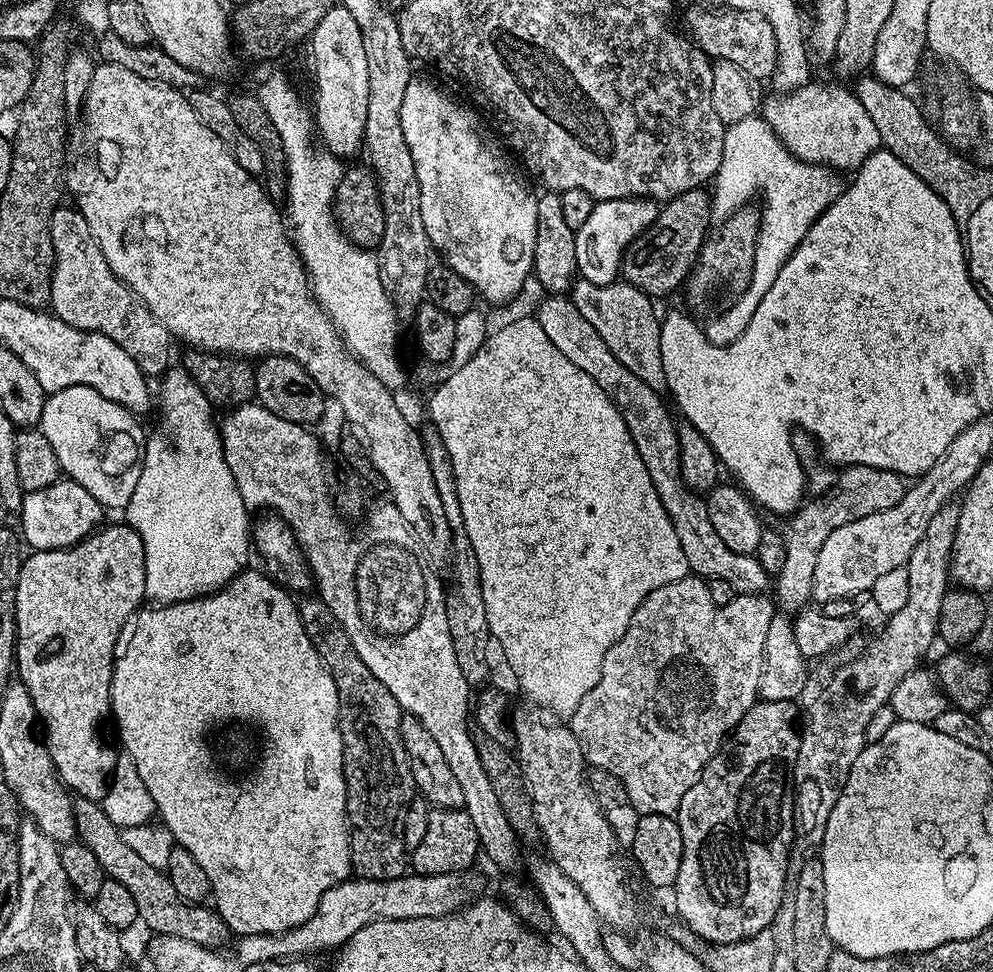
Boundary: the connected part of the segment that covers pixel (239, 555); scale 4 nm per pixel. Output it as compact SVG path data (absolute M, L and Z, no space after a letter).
M180 366L173 367L163 377L162 383L160 420L164 423L165 434L172 439L172 445L164 440L147 441L138 486L134 486L134 494L130 494L130 502L122 510L123 515L128 515L125 516L127 524L136 531L138 538L142 538L146 562L144 595L160 606L197 600L225 588L239 572L249 567L248 552L250 556L252 544L248 520L250 509L244 504L234 474L230 474L230 466L226 466L220 430L217 421L212 421L214 408L205 389Z

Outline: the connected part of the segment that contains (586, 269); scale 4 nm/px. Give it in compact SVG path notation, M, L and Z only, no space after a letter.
M641 196L618 198L617 200L598 200L590 218L575 232L574 254L579 279L596 284L614 283L620 276L620 263L624 252L656 220L661 205Z

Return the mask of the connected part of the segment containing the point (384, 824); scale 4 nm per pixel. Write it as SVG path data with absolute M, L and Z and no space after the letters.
M319 598L303 600L299 601L298 607L304 629L334 678L340 703L348 823L353 833L361 832L368 839L351 841L352 871L366 880L393 880L406 872L404 819L410 802L417 795L400 737L402 709L394 694L366 670L366 662L358 658L358 650L354 650L346 630L342 630L338 618L334 618L324 601Z

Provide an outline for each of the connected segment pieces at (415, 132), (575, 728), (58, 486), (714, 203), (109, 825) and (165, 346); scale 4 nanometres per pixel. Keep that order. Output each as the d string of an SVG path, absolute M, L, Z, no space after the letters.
M414 78L410 86L406 86L402 102L402 134L406 134L406 146L410 146L414 157L414 170L418 170L422 222L433 249L443 263L470 282L481 301L504 304L514 299L532 276L534 234L538 228L536 196L528 193L507 158L492 145L491 138L484 133L481 113L472 108L451 100L442 89Z
M689 574L678 578L678 582L658 586L658 590L651 592L642 602L642 606L638 606L626 634L622 634L622 638L618 638L618 642L614 642L614 646L606 650L600 681L596 683L594 690L590 690L590 694L586 694L586 698L582 698L582 702L578 702L578 710L574 710L574 714L570 717L570 727L582 746L585 761L592 768L601 768L617 776L626 786L626 794L630 794L630 802L636 807L637 812L645 816L650 814L671 816L679 813L680 803L686 790L690 790L690 786L698 782L702 770L716 757L716 753L725 747L730 733L740 724L740 719L758 703L760 679L764 669L766 630L770 630L770 622L774 615L774 609L768 598L764 594L755 596L738 594L726 606L718 606L714 598L710 598L708 581L695 574Z
M61 478L55 480L50 486L46 486L46 490L34 490L25 495L18 513L18 519L20 519L18 532L23 543L27 547L29 544L29 549L49 552L68 548L71 544L77 544L78 541L92 535L103 521L100 519L104 515L106 515L104 505L97 502L94 494L86 490L86 486L78 486L78 482Z
M760 114L742 118L742 122L727 125L722 146L722 162L716 171L710 188L712 215L727 218L739 212L760 191L764 209L759 209L760 233L756 243L756 257L752 279L745 292L741 292L735 304L727 310L713 315L702 331L709 340L731 344L750 326L750 318L762 302L762 296L774 282L778 270L790 258L792 251L806 238L806 230L844 193L846 180L837 169L822 164L811 164L799 160L779 140Z
M77 799L73 803L72 813L76 816L76 830L81 843L94 850L94 858L98 858L105 877L122 882L122 886L126 886L128 893L133 896L134 906L138 906L141 925L153 928L153 933L186 938L207 948L220 950L225 947L224 943L230 939L230 933L220 913L211 907L206 908L203 903L188 903L181 898L175 892L167 874L147 865L135 850L126 846L121 829L116 828L110 818L106 818L103 807L97 801Z
M72 206L57 208L52 212L50 234L54 246L50 308L54 315L78 330L106 334L110 342L118 342L118 346L138 362L145 377L163 377L173 363L173 337L168 335L162 322L150 314L135 292L110 270L85 216Z

